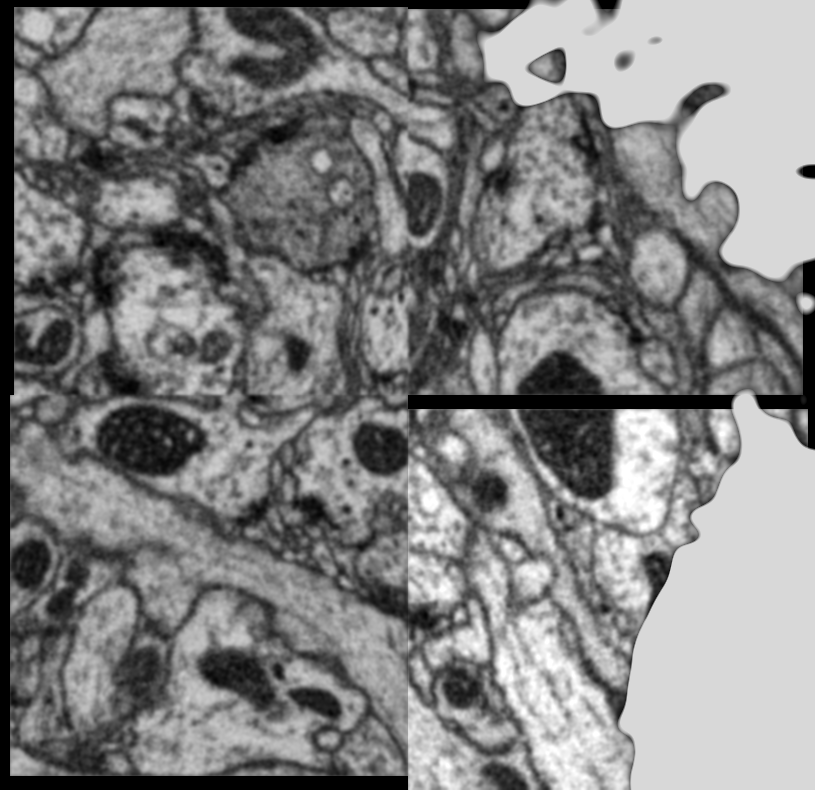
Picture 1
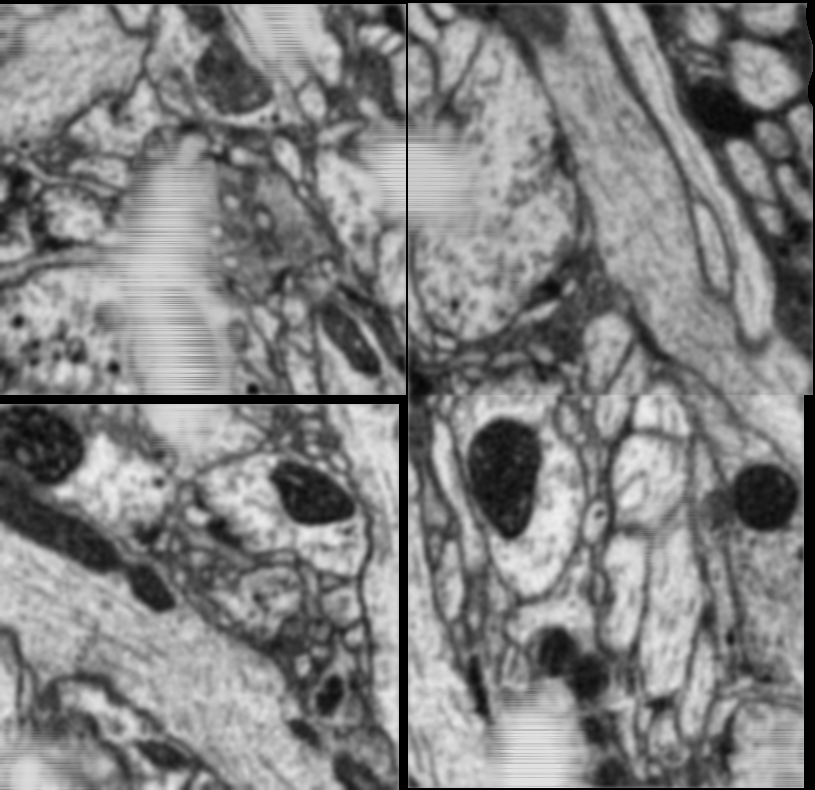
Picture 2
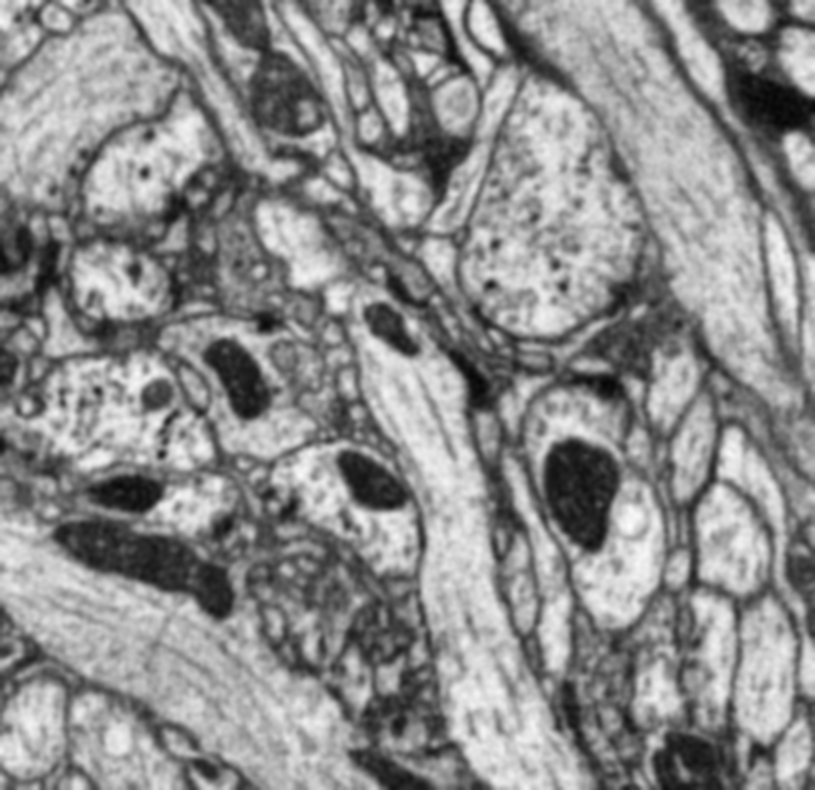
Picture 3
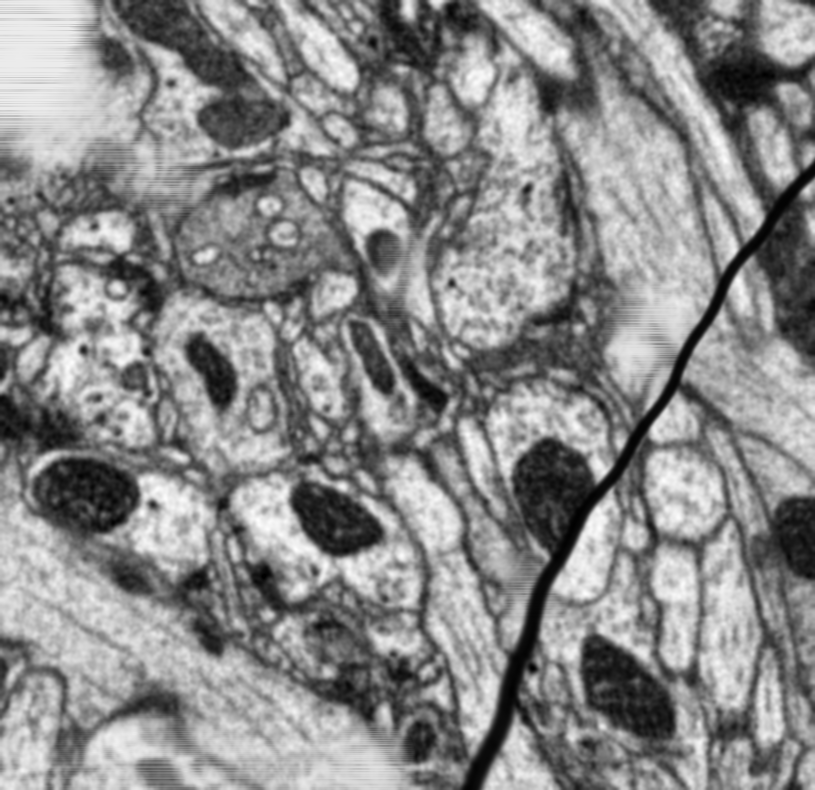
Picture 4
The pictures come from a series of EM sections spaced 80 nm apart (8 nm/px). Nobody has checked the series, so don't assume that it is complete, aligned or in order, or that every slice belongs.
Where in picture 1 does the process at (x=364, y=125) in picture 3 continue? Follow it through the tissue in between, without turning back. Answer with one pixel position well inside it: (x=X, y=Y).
(x=396, y=76)

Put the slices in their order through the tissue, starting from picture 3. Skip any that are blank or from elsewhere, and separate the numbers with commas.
3, 2, 4, 1

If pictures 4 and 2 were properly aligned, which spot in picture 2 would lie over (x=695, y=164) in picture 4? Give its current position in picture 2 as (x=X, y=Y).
(x=682, y=167)

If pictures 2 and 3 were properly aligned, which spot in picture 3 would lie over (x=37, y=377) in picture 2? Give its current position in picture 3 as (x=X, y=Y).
(x=104, y=457)

